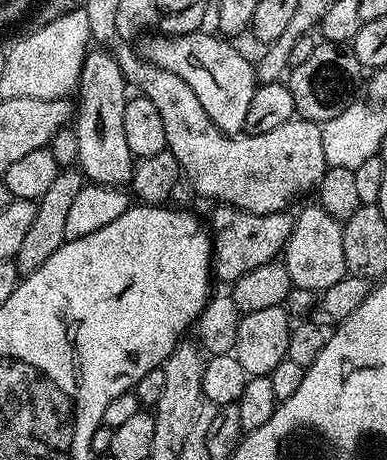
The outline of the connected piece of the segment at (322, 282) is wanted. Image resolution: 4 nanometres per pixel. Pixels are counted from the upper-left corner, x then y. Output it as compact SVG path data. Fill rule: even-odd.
M319 204L305 207L300 214L294 215L294 219L293 232L281 255L283 267L291 277L292 287L316 292L322 292L325 288L333 288L337 280L348 275L341 222Z

